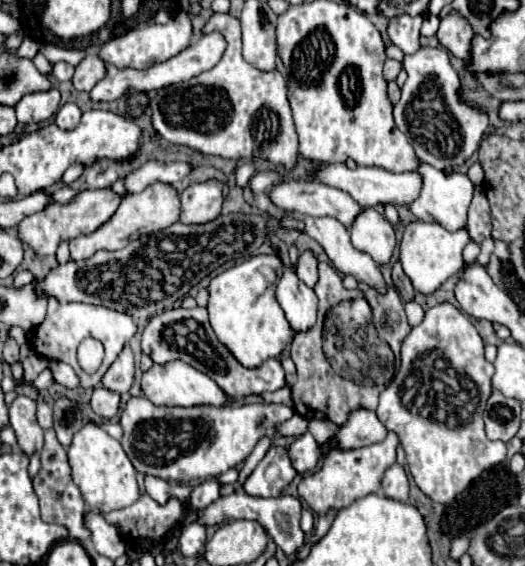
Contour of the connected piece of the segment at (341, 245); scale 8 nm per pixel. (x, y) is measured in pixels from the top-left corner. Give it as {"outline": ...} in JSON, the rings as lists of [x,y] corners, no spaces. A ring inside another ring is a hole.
{"outline":[[[305,215],[303,223],[305,233],[325,249],[327,257],[339,273],[353,275],[357,281],[365,281],[367,285],[385,291],[385,281],[379,267],[367,253],[353,249],[349,241],[349,231],[337,219]]]}

